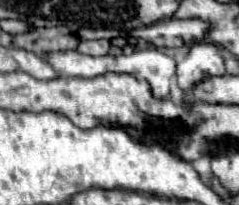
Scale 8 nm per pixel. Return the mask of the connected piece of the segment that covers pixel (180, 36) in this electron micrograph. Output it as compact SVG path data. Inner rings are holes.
M160 20L156 24L138 28L134 34L146 42L152 42L156 48L174 48L206 38L206 22L202 20Z

